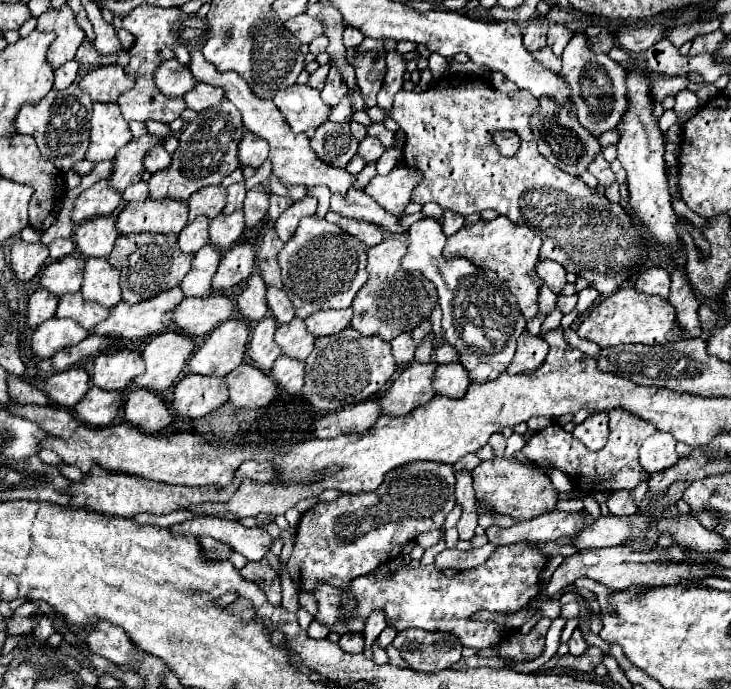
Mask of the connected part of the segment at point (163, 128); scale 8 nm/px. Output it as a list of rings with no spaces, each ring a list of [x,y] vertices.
[[[147,121],[147,129],[149,129],[151,135],[155,135],[155,137],[159,137],[159,139],[171,135],[169,125],[163,125],[163,123],[157,123],[157,121]]]

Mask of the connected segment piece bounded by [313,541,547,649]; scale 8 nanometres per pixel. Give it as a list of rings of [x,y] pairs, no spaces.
[[[515,543],[497,547],[493,555],[479,567],[461,571],[455,577],[445,577],[435,565],[419,565],[415,569],[411,567],[399,567],[395,573],[389,571],[389,563],[375,569],[375,573],[369,573],[365,577],[357,577],[355,583],[349,583],[347,591],[353,595],[357,603],[357,615],[353,619],[343,615],[341,603],[343,603],[343,591],[333,589],[331,585],[319,585],[313,595],[319,601],[319,613],[317,621],[327,625],[331,631],[347,633],[347,631],[363,631],[365,619],[371,611],[381,609],[385,611],[387,625],[393,629],[407,629],[407,627],[419,627],[425,631],[445,631],[455,633],[465,647],[483,649],[493,647],[503,639],[505,627],[499,627],[495,621],[471,621],[469,617],[479,609],[489,609],[493,613],[507,613],[507,611],[519,611],[525,607],[537,593],[539,593],[539,573],[547,565],[545,553],[539,549],[537,543]]]

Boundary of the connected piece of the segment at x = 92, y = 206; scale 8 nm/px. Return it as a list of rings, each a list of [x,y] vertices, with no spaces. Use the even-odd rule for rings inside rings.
[[[103,179],[77,195],[71,219],[75,225],[79,225],[81,221],[87,221],[91,217],[111,215],[119,203],[121,203],[121,195],[113,193],[111,187],[107,187],[107,181]]]

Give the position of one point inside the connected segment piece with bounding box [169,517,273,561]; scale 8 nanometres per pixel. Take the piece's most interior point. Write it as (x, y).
(254, 544)

